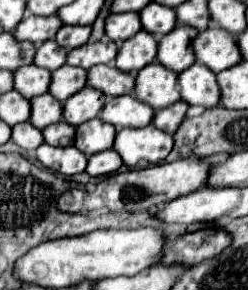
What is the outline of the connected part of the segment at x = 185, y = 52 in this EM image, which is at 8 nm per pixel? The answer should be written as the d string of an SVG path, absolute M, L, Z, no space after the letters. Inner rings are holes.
M176 25L168 35L160 39L158 61L176 73L182 73L186 67L190 67L196 61L192 49L192 41L196 35L198 29L188 25Z

